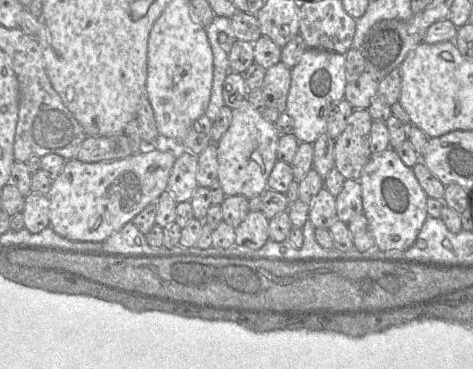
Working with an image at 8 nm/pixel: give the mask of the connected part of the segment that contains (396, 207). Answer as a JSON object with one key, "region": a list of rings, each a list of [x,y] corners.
{"region":[[[395,149],[372,155],[359,178],[363,214],[367,219],[376,247],[381,251],[406,250],[416,241],[425,221],[428,196],[413,168],[404,164]]]}

